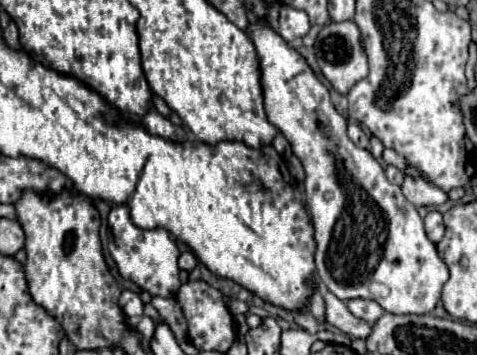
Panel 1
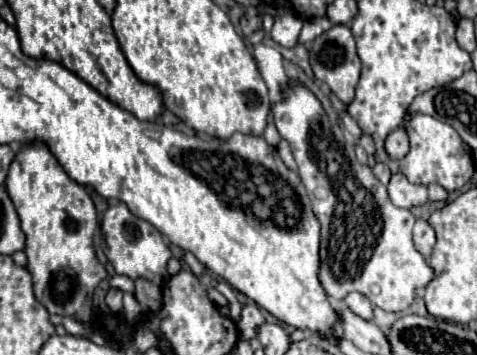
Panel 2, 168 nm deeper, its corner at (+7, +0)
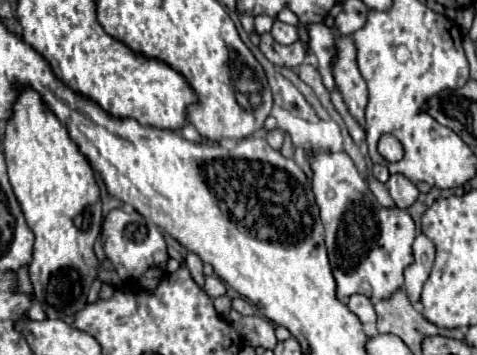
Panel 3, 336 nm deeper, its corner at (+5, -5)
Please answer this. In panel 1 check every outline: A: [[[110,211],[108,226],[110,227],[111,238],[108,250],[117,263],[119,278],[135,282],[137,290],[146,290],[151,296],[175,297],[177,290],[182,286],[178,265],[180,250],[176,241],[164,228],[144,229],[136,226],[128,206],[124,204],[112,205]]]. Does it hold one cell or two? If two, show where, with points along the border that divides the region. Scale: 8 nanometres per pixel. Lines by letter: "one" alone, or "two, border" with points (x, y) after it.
A: one

